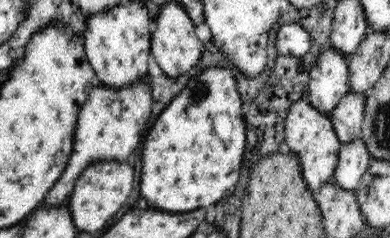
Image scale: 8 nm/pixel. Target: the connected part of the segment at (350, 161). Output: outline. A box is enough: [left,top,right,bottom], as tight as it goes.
[332,137,371,191]

